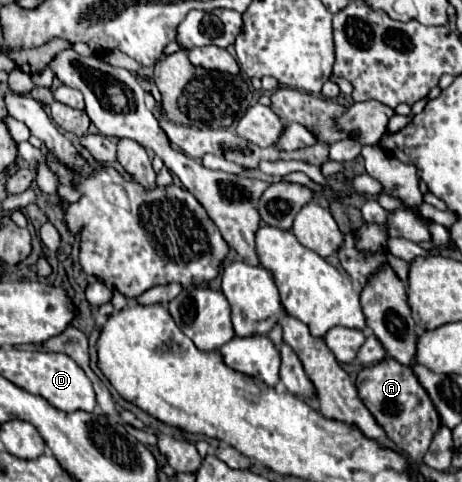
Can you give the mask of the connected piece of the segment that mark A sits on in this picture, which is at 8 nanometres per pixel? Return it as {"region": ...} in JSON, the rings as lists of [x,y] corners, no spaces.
{"region":[[[385,358],[373,366],[365,366],[355,380],[359,400],[373,414],[385,434],[405,452],[427,452],[433,436],[441,428],[441,418],[429,394],[409,366],[401,366],[393,358]]]}

